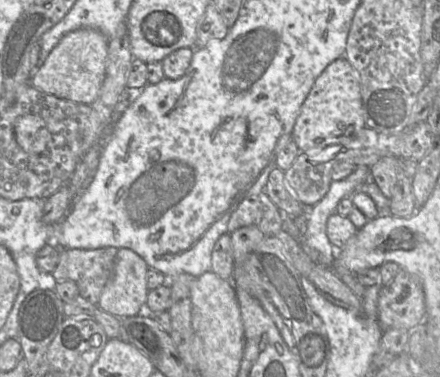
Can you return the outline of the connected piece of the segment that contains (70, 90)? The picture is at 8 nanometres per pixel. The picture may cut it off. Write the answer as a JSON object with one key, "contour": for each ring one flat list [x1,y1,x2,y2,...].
{"contour":[[81,28,63,36,45,63,34,70,30,83,40,91,76,103,92,104,105,78,109,40,100,31]]}

